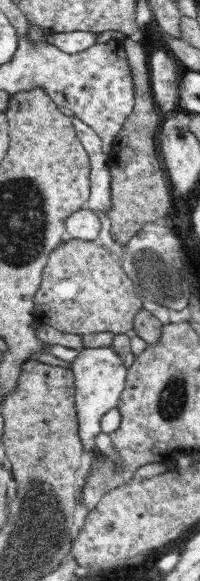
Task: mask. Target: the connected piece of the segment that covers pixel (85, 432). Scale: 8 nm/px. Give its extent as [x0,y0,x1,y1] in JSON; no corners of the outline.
[71,346,127,457]

